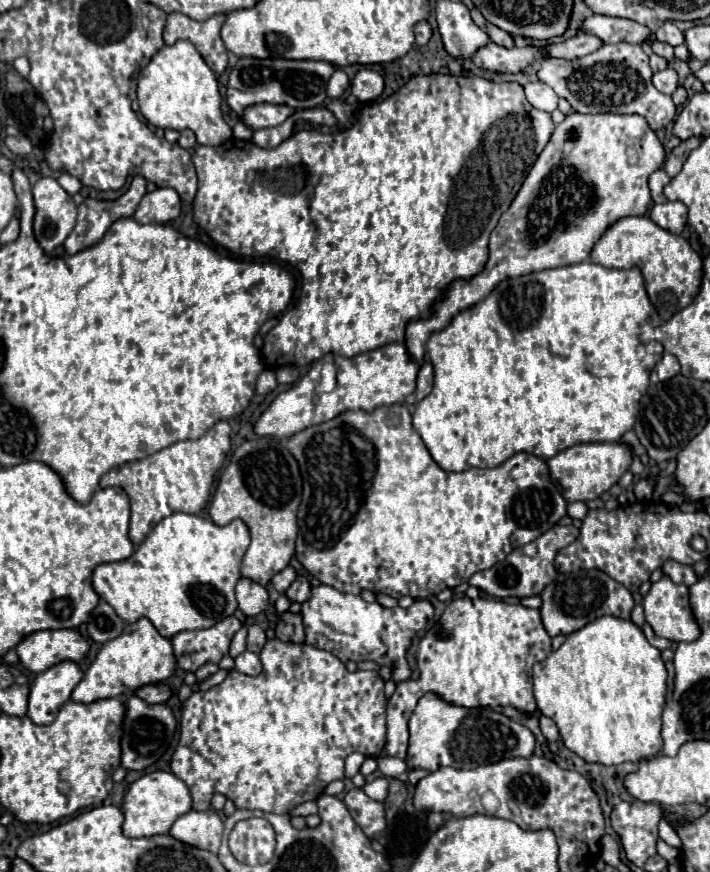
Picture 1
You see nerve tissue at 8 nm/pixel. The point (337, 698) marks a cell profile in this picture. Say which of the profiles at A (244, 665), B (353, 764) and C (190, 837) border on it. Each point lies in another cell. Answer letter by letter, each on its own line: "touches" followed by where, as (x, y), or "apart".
A: touches (250, 675)
B: touches (345, 760)
C: touches (200, 811)

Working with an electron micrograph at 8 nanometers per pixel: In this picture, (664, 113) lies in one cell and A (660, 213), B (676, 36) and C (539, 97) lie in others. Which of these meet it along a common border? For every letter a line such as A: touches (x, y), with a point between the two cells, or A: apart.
A: apart
B: apart
C: touches (549, 87)

